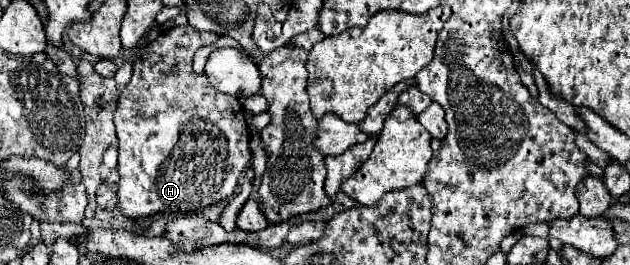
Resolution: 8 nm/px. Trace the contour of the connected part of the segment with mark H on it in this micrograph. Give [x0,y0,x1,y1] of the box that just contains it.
[114,26,250,220]

